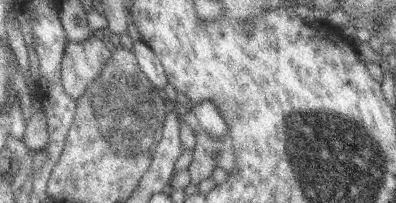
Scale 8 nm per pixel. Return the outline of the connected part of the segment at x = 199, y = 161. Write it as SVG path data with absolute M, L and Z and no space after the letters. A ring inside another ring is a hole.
M191 111L181 116L180 120L184 121L195 138L194 148L191 149L192 160L186 170L189 173L189 183L198 184L209 177L211 171L217 167L214 158L221 149L224 138L208 138Z

